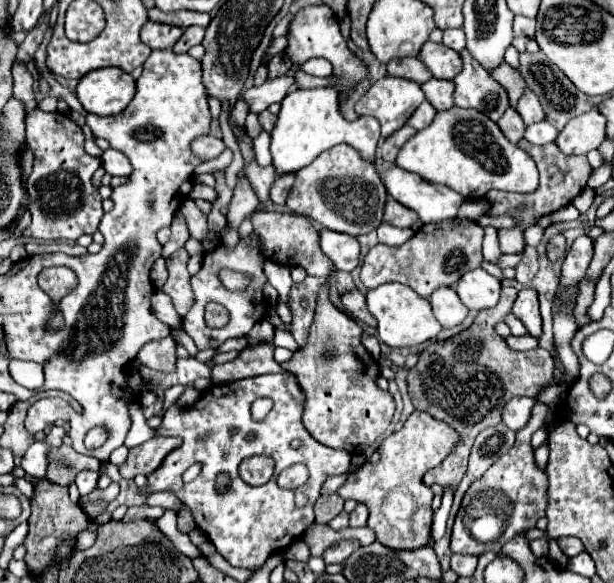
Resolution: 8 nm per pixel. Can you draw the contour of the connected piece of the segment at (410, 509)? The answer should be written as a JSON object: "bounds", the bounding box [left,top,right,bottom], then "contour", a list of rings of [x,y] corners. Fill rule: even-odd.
{"bounds":[337,411,459,549],"contour":[[[413,411],[399,431],[383,439],[381,461],[365,463],[361,469],[353,471],[337,493],[343,499],[355,499],[367,505],[369,527],[383,545],[391,549],[417,549],[427,545],[433,515],[433,491],[423,483],[423,475],[437,467],[459,441],[459,435],[447,423],[433,419],[429,413]]]}

